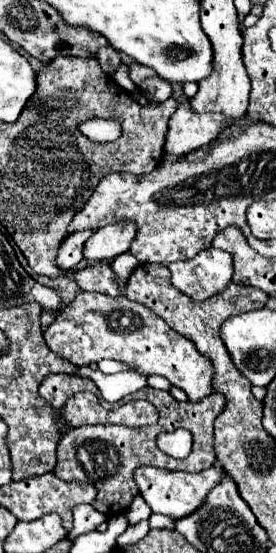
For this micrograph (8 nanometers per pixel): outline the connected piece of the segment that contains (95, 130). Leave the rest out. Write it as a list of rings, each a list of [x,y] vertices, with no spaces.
[[[89,119],[77,125],[77,129],[93,143],[111,143],[121,137],[121,125],[115,119]]]

